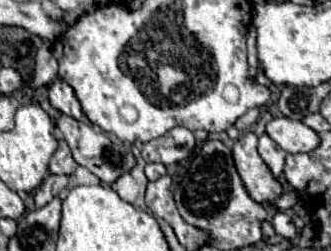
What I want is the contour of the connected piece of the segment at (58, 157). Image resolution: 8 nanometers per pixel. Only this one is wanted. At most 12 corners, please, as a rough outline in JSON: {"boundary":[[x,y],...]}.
{"boundary":[[67,142],[59,148],[49,162],[51,174],[71,176],[77,168]]}

